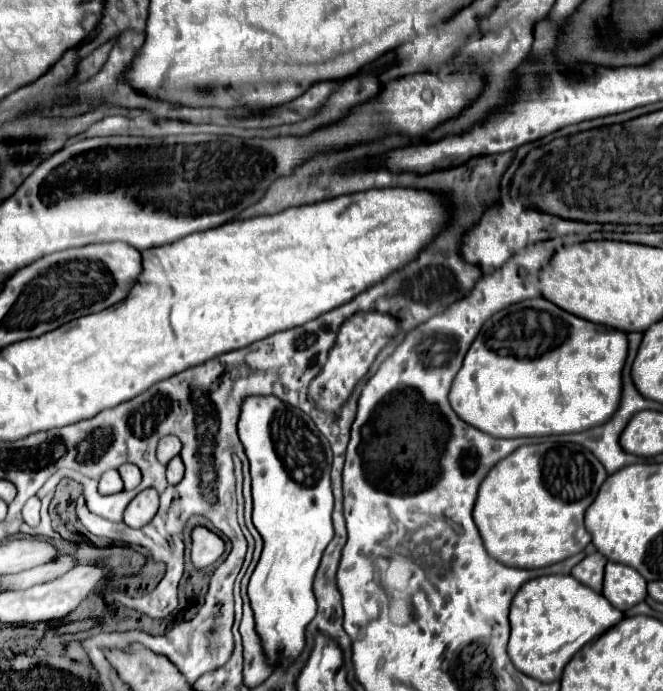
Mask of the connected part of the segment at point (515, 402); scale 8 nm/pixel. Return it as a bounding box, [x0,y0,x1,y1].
[450,297,628,437]

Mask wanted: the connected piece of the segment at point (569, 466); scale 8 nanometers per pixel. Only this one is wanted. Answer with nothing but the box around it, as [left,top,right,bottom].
[472,443,608,569]

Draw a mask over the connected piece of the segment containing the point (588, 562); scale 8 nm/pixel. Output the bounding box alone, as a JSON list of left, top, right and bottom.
[572,553,606,591]

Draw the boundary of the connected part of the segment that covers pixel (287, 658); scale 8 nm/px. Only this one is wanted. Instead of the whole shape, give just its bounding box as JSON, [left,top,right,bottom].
[238,395,334,669]

